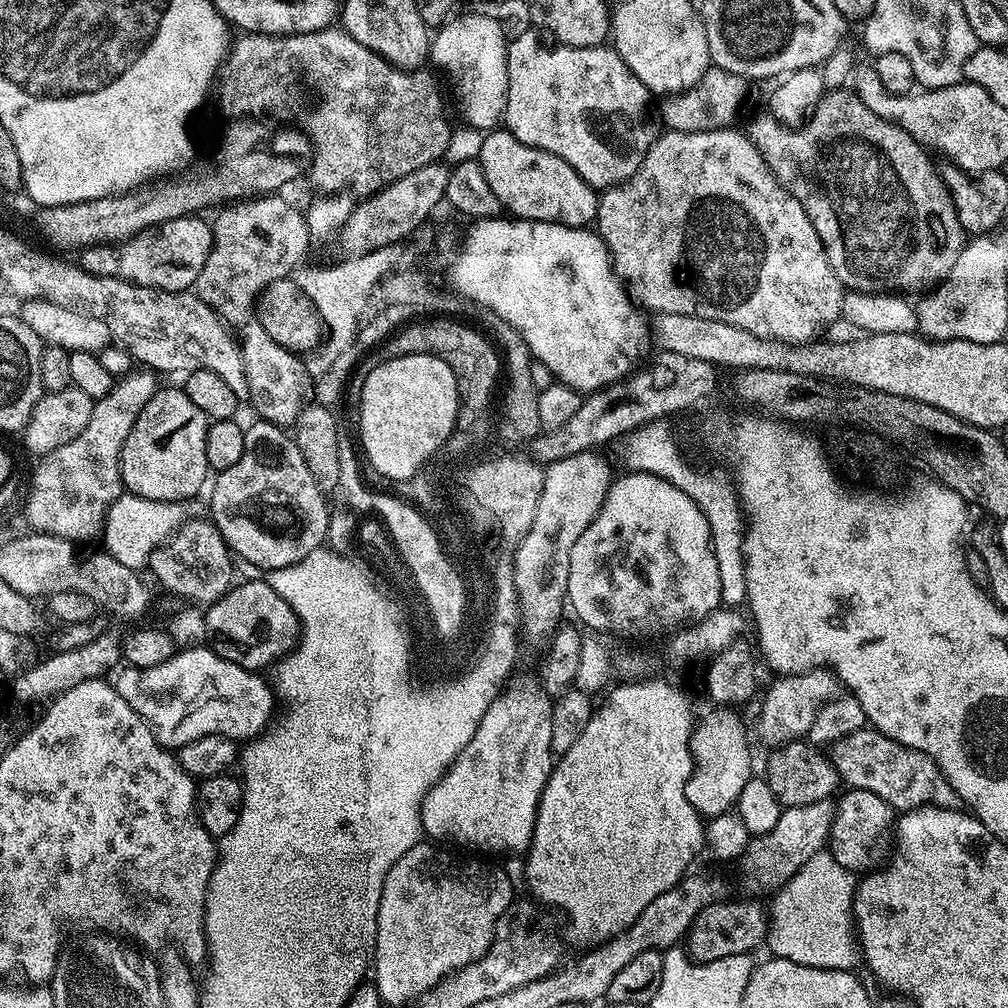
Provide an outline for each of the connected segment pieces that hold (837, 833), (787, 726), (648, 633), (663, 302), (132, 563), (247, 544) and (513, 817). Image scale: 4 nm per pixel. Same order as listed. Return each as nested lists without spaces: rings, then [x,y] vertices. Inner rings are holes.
[[[848,788],[845,796],[838,800],[836,817],[828,835],[827,851],[831,852],[834,862],[853,874],[868,874],[879,869],[889,859],[888,851],[894,848],[894,825],[898,820],[897,809],[890,807],[878,794],[870,794],[870,790]]]
[[[811,668],[809,672],[776,678],[760,704],[760,721],[756,728],[768,746],[799,741],[807,737],[810,726],[814,726],[814,718],[818,718],[818,712],[841,692],[842,684],[835,671],[826,668]]]
[[[652,472],[627,475],[613,479],[602,510],[598,510],[594,522],[582,530],[582,538],[570,550],[567,603],[585,629],[609,632],[620,640],[668,638],[721,607],[725,577],[718,566],[712,531],[703,510],[678,486]]]
[[[723,128],[709,132],[665,131],[657,135],[639,170],[623,184],[615,184],[612,188],[605,188],[599,193],[596,202],[595,231],[604,239],[604,245],[607,246],[612,261],[612,269],[620,277],[629,297],[641,309],[649,308],[649,313],[652,314],[669,312],[717,320],[760,336],[763,340],[779,341],[784,345],[813,343],[819,337],[816,336],[819,332],[826,331],[835,320],[837,322],[841,319],[845,285],[841,284],[840,279],[836,277],[836,270],[830,266],[822,242],[806,210],[802,210],[802,202],[798,202],[798,198],[791,196],[779,184],[770,166],[747,135],[743,131],[736,131],[732,128]]]
[[[121,494],[109,505],[102,525],[103,547],[122,566],[143,569],[154,550],[168,542],[168,537],[186,520],[185,505],[170,500],[147,500],[141,496]]]
[[[259,418],[253,421],[244,428],[242,458],[211,481],[210,519],[239,559],[263,570],[285,568],[325,543],[329,501],[314,482],[295,439],[279,424]]]
[[[538,690],[537,692],[507,692],[497,696],[493,704],[486,710],[486,714],[482,714],[482,722],[478,722],[478,730],[474,730],[474,738],[470,738],[470,742],[466,742],[466,746],[457,754],[456,761],[449,766],[448,771],[429,787],[424,801],[420,804],[420,827],[425,837],[436,842],[449,840],[450,843],[461,844],[464,848],[477,848],[480,851],[477,853],[480,854],[488,854],[484,852],[520,852],[520,854],[524,854],[532,845],[532,835],[536,825],[536,808],[540,804],[540,795],[546,786],[548,775],[552,773],[554,763],[554,753],[550,742],[553,701],[547,693]]]

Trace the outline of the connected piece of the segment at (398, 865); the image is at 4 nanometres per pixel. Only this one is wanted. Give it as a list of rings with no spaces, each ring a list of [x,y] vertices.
[[[432,842],[415,844],[394,862],[394,866],[390,866],[384,879],[376,923],[374,987],[385,1005],[419,1001],[441,981],[449,979],[475,960],[482,959],[492,944],[498,918],[502,918],[502,914],[506,914],[512,905],[512,880],[498,865],[487,864],[484,858],[467,860],[464,856],[455,856],[440,848],[443,847]]]

